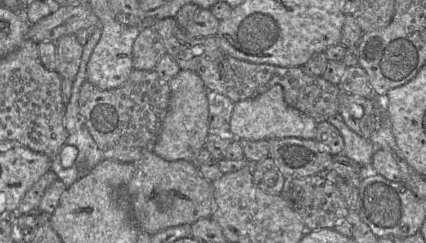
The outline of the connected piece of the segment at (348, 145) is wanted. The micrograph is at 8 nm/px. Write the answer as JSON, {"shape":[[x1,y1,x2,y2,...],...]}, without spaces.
{"shape":[[330,117,327,122,340,132,344,140,342,154,358,163,363,169,370,169,372,157,377,147,369,140,356,134,341,119]]}

